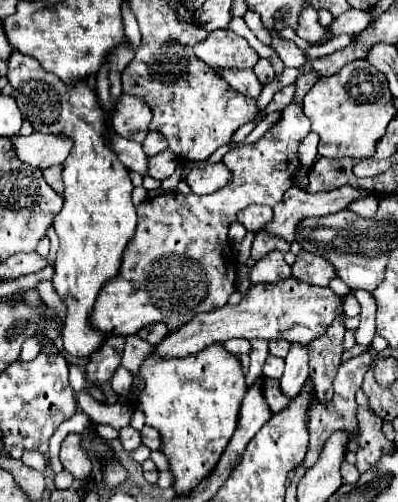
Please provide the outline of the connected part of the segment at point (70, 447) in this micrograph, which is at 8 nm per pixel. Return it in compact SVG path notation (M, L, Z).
M69 434L63 444L61 444L61 464L63 468L75 478L75 480L85 480L91 474L93 462L85 452L81 450L81 436L79 434Z

